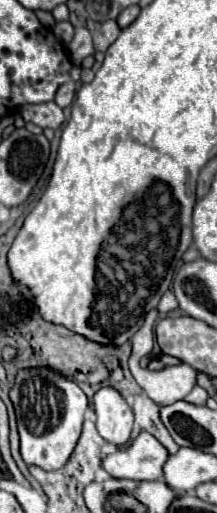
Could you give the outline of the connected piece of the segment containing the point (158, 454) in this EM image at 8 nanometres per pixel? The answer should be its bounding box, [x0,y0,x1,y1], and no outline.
[102,431,168,481]

